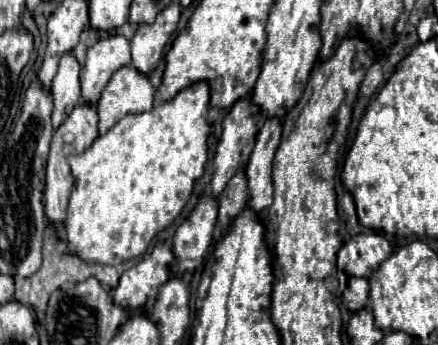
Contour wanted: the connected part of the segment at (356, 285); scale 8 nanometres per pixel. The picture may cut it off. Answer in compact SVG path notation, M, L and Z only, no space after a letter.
M350 277L348 287L342 293L342 305L350 311L358 311L366 305L368 299L368 281L362 277Z

